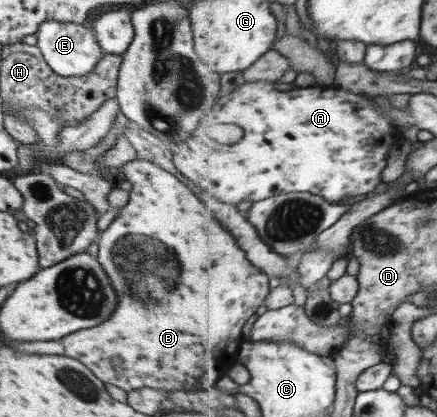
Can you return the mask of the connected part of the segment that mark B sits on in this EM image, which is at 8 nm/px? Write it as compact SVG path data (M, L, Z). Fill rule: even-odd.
M141 159L128 161L120 168L123 179L130 183L128 201L118 210L117 215L108 224L106 229L98 235L96 240L97 262L102 266L103 272L109 277L111 286L118 293L118 307L114 309L114 315L110 315L100 325L75 331L70 335L66 335L64 339L56 339L54 343L51 341L18 343L16 351L38 353L38 355L66 355L66 357L76 359L77 362L85 365L102 383L110 383L110 385L115 385L118 389L123 389L125 392L140 389L141 387L149 387L166 391L183 391L195 400L216 400L217 383L224 376L223 371L220 371L220 365L218 365L220 357L224 355L224 349L226 349L224 343L230 343L230 339L238 339L238 335L241 338L243 337L242 331L244 331L244 325L248 323L248 319L259 308L265 305L268 294L271 293L271 277L246 259L246 251L242 251L238 247L234 235L216 219L214 207L212 207L212 213L206 213L206 207L200 205L198 197L184 183L180 183L180 180L175 175L168 175L168 171L163 170L155 163ZM150 239L158 241L158 251L152 247Z

